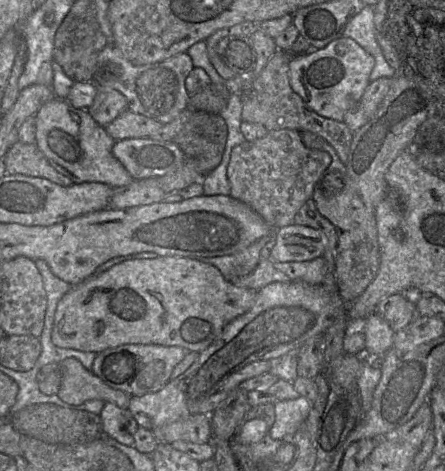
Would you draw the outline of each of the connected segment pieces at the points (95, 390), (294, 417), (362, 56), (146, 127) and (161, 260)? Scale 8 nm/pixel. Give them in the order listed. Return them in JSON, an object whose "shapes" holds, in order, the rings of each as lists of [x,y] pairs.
{"shapes":[[[[66,358],[59,363],[61,385],[57,396],[67,404],[80,405],[89,400],[102,400],[127,409],[130,396],[105,385],[77,359]]],[[[302,396],[275,403],[275,423],[270,430],[271,437],[280,440],[294,436],[307,419],[311,408],[312,403]]],[[[344,36],[308,54],[292,54],[289,62],[291,88],[306,106],[322,117],[343,121],[346,112],[360,103],[370,81],[375,58],[357,41]]],[[[127,109],[105,126],[105,130],[114,140],[123,140],[148,138],[161,126],[158,121]]],[[[159,256],[124,261],[71,286],[58,302],[51,340],[61,348],[96,354],[125,344],[176,346],[200,353],[220,337],[230,321],[253,306],[256,295],[256,290],[232,284],[215,266],[195,258]]]]}

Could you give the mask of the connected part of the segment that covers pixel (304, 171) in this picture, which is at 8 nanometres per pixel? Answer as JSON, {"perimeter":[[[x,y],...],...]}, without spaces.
{"perimeter":[[[291,129],[269,131],[262,138],[245,141],[232,149],[227,167],[230,196],[251,207],[274,230],[292,225],[296,213],[312,198],[316,183],[331,161],[332,158],[327,152],[306,147],[299,131]]]}

